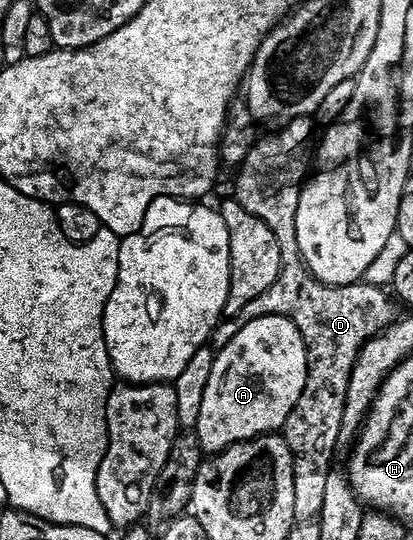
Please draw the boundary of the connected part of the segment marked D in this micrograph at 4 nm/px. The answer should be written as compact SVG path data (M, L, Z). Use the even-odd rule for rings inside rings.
M301 116L292 118L292 122L280 128L267 131L267 136L259 135L250 145L242 163L237 165L238 177L234 180L233 199L238 200L240 206L248 210L248 214L256 214L256 218L260 218L260 222L272 230L280 246L280 274L276 274L276 282L272 282L264 294L252 298L244 310L235 316L226 316L219 322L209 339L215 349L223 348L236 334L236 330L257 316L288 318L296 330L300 330L300 338L304 338L304 390L300 398L296 398L296 406L292 406L292 414L288 414L286 425L280 429L294 459L292 510L298 522L313 521L324 503L324 486L332 470L333 464L330 463L334 460L334 447L340 444L338 435L344 418L344 402L352 366L364 342L368 342L378 332L383 332L396 319L395 301L385 287L365 282L341 286L321 284L302 261L300 246L296 246L296 206L312 164L312 141L315 139L313 123L315 121L310 116Z

